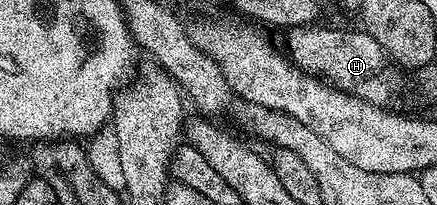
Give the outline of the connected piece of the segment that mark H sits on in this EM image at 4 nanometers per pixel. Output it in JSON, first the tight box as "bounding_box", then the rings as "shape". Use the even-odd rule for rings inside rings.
{"bounding_box":[286,25,396,107],"shape":[[[309,25],[294,27],[287,32],[286,54],[301,71],[317,76],[339,91],[350,93],[362,101],[370,101],[379,107],[391,104],[396,91],[396,79],[392,76],[393,64],[384,50],[363,29],[339,31],[336,27]]]}

